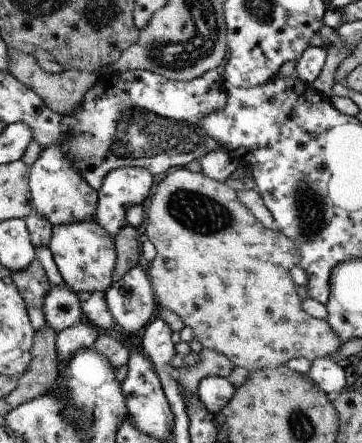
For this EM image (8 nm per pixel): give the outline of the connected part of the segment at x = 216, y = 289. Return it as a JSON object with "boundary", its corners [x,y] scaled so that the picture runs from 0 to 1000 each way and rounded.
{"boundary":[[[514,379],[483,381],[434,418],[428,436],[423,433],[423,440],[417,440],[409,472],[398,535],[423,549],[434,576],[417,594],[403,598],[403,605],[431,684],[439,693],[459,693],[483,711],[494,711],[506,729],[517,738],[528,738],[536,765],[558,774],[564,788],[624,801],[627,810],[644,817],[646,828],[674,828],[696,842],[727,831],[782,826],[801,810],[823,806],[840,806],[862,817],[873,810],[909,808],[953,774],[934,763],[934,756],[925,756],[903,722],[867,718],[831,693],[834,677],[820,664],[820,639],[801,619],[815,600],[826,600],[826,560],[807,546],[804,537],[776,526],[771,517],[738,517],[721,501],[713,501],[693,474],[685,474],[685,467],[663,456],[657,431],[627,420],[627,413],[594,409],[561,388],[539,391]]]}

